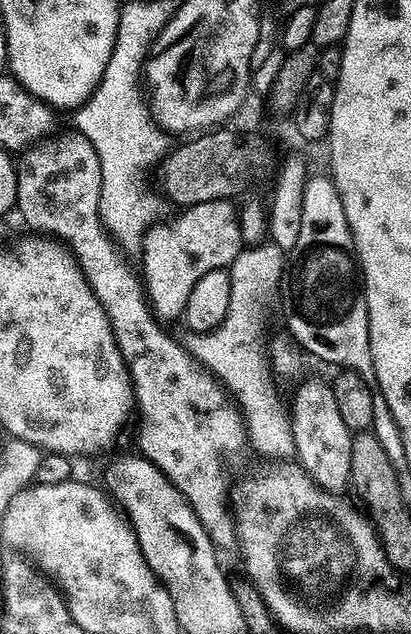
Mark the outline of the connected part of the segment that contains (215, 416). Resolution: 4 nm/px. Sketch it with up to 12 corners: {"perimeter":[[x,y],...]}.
{"perimeter":[[75,130],[23,149],[16,208],[70,245],[128,363],[139,455],[235,545],[246,421],[160,329]]}

